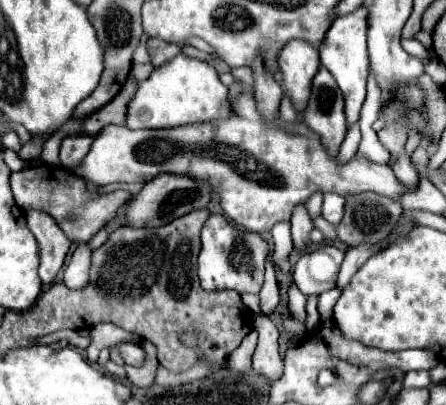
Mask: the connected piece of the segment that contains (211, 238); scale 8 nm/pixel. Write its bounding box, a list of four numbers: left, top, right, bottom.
[198,214,270,294]

